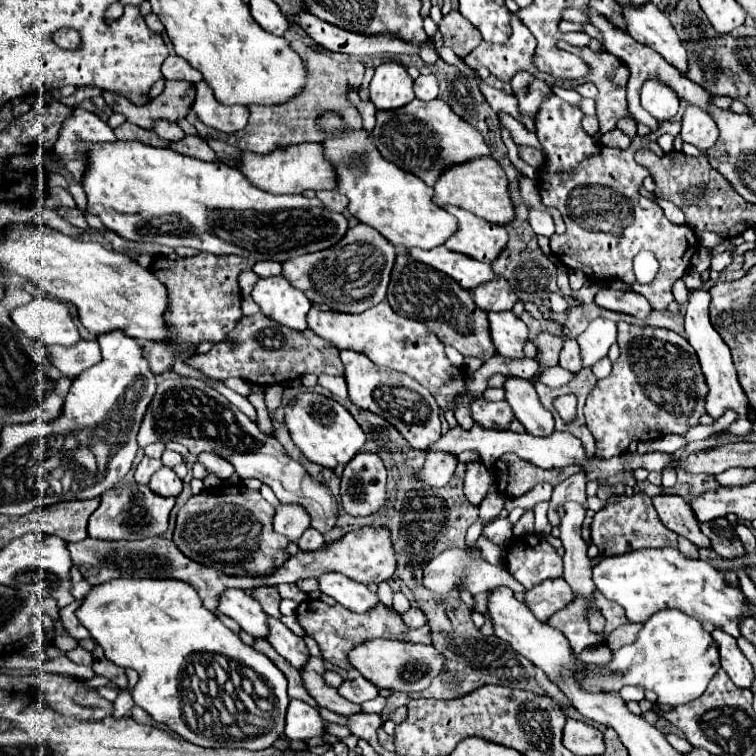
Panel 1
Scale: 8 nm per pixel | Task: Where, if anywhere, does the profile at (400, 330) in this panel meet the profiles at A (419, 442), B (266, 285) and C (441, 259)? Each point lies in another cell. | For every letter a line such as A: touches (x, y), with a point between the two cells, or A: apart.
A: touches (397, 372)
B: touches (306, 318)
C: apart

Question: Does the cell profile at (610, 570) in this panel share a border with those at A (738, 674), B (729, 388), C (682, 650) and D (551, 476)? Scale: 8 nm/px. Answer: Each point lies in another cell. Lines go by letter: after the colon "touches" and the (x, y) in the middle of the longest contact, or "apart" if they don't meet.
A: touches (726, 632)
B: apart
C: touches (682, 613)
D: apart

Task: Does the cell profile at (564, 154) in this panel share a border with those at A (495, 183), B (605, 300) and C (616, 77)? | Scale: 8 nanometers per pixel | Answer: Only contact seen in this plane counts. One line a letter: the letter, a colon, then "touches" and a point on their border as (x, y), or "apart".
A: apart
B: touches (644, 297)
C: touches (594, 140)

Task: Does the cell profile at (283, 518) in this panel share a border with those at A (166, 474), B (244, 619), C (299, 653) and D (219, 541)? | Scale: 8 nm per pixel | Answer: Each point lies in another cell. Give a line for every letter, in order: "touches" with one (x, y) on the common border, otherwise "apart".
A: apart
B: apart
C: apart
D: touches (276, 531)

